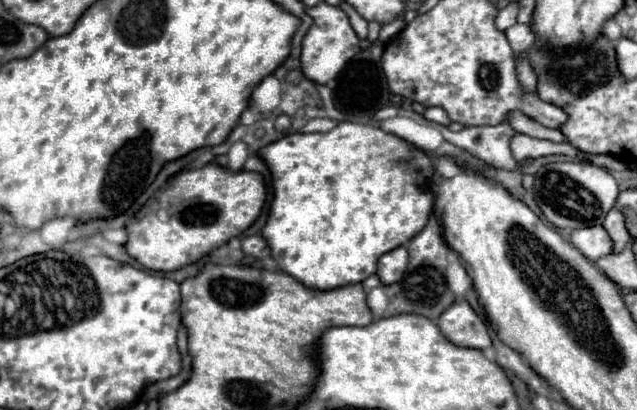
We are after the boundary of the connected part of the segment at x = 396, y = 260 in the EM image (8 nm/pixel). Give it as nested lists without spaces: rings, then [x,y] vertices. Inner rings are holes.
[[[399,246],[379,258],[379,270],[377,276],[381,278],[383,284],[393,284],[401,280],[401,274],[407,268],[407,248]]]

